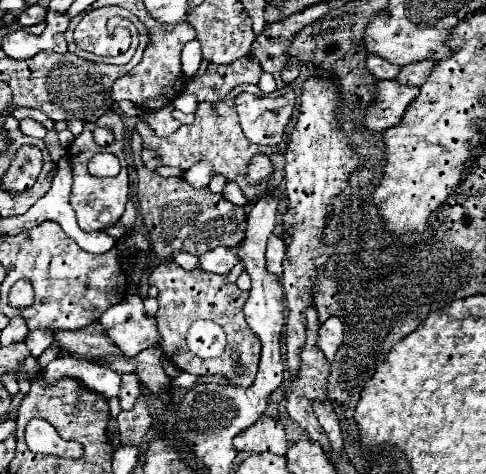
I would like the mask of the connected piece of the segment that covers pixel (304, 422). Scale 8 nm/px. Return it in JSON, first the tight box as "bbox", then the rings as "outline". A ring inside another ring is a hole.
{"bbox":[286,308,330,454],"outline":[[[308,308],[308,340],[306,340],[306,346],[300,354],[302,358],[302,368],[300,368],[300,374],[296,380],[288,380],[286,382],[286,408],[288,408],[288,414],[292,420],[296,420],[300,424],[300,428],[304,432],[308,432],[306,436],[318,444],[322,444],[324,452],[328,454],[330,452],[330,440],[326,436],[326,432],[322,430],[322,426],[318,424],[316,420],[316,414],[312,410],[312,402],[324,402],[328,398],[328,374],[330,374],[330,364],[324,356],[324,352],[320,352],[320,348],[316,346],[316,340],[318,340],[318,312],[316,308]]]}

